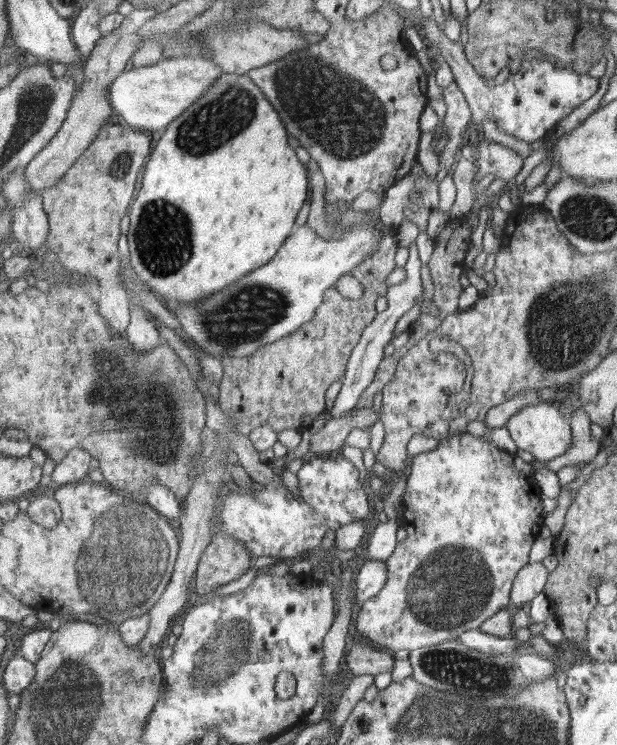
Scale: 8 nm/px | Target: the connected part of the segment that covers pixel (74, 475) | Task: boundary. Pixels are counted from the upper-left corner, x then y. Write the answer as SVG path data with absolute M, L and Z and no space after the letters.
M73 448L55 466L51 479L61 486L85 481L91 470L91 460L93 460L93 455L87 449Z

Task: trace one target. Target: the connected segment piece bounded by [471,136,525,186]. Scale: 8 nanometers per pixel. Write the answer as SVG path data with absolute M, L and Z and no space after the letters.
M481 136L476 145L475 159L477 171L471 186L476 186L479 180L491 175L495 179L507 182L519 176L521 170L525 168L525 157L519 151L497 142L488 142Z

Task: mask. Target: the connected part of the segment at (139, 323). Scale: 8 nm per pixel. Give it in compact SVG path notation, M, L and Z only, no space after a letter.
M135 305L131 312L131 322L126 330L126 338L133 344L135 352L149 352L163 344L162 336L153 322L153 315L145 308Z

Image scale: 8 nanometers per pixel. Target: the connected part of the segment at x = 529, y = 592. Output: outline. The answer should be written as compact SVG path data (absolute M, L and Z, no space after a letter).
M530 562L527 567L520 570L512 586L511 608L519 609L523 604L532 602L542 594L549 578L549 570L543 562Z

